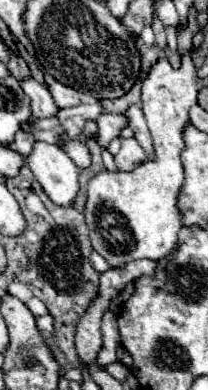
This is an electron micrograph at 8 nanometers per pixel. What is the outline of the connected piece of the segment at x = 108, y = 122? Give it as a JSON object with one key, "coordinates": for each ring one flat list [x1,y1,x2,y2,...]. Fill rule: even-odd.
{"coordinates":[[108,113,108,115,100,115,98,117,98,133,96,133,96,143,100,147,108,147,110,141,114,137,120,135,120,129,126,125,124,117,120,117,120,113]]}

